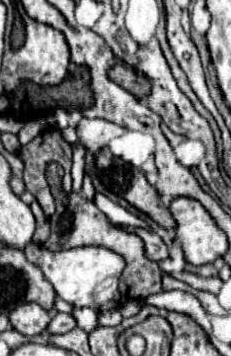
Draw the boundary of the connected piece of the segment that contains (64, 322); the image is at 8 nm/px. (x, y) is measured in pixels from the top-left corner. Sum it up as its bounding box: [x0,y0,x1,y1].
[44,313,76,335]

